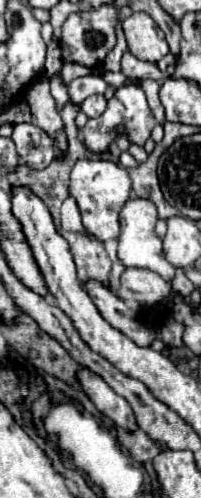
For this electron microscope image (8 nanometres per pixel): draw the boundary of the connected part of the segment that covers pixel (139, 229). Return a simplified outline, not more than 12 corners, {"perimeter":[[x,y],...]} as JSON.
{"perimeter":[[129,199],[121,213],[117,257],[171,283],[155,233],[157,209]]}

